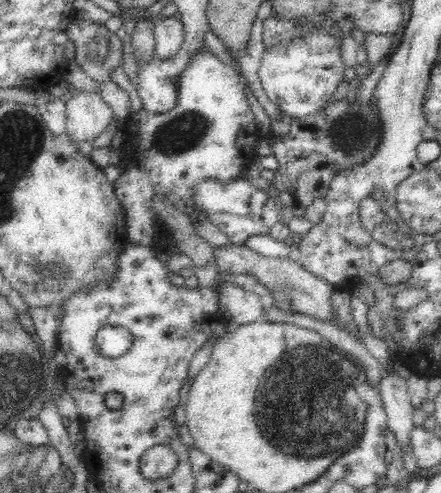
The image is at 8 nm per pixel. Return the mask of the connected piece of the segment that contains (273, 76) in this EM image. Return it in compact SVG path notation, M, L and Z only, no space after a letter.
M313 32L306 38L297 38L285 45L271 47L264 52L258 76L268 98L282 113L299 120L323 108L333 99L341 83L346 66L342 63L341 43L325 32Z

